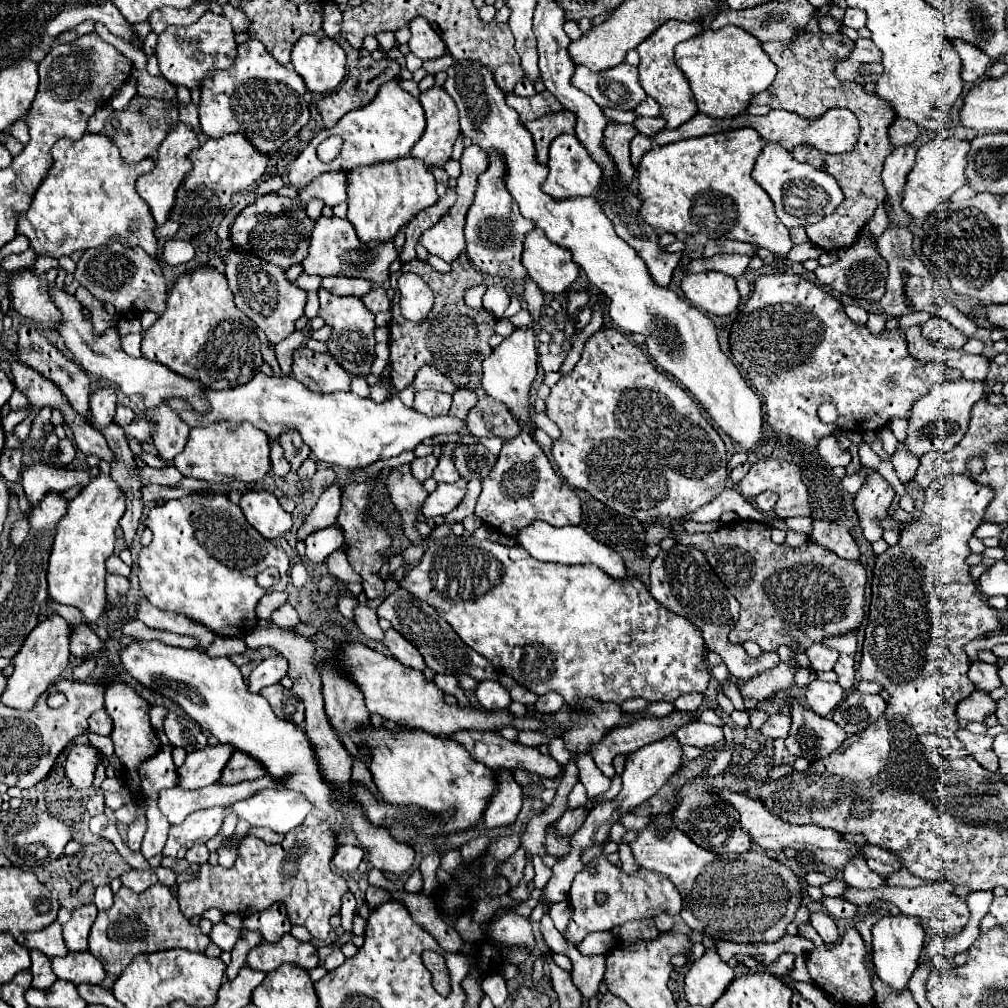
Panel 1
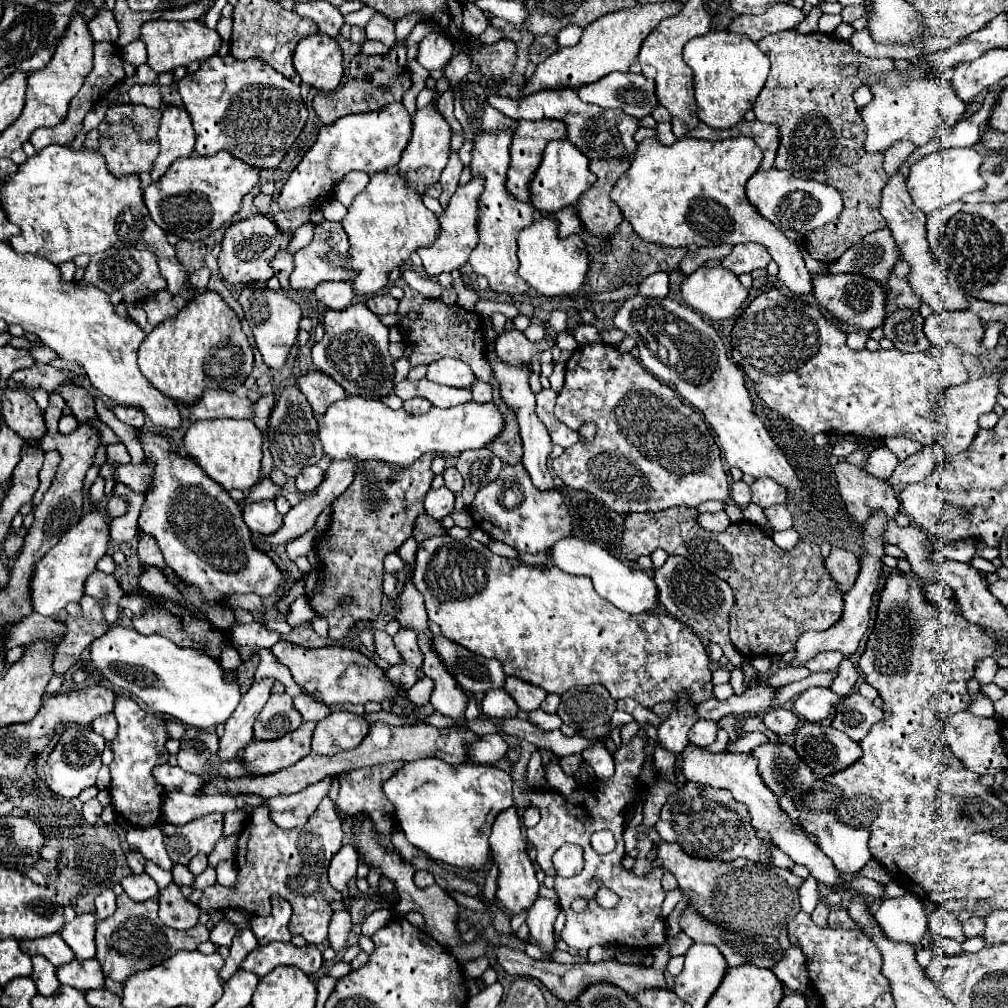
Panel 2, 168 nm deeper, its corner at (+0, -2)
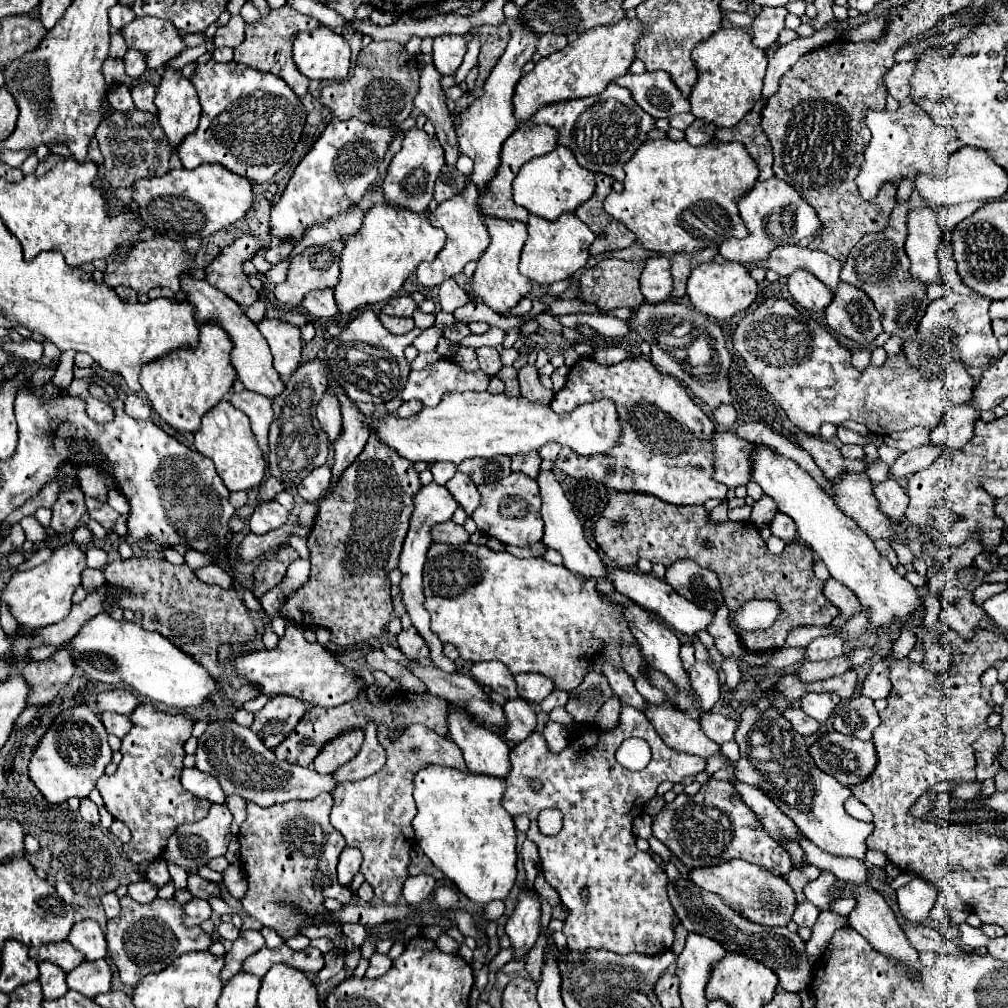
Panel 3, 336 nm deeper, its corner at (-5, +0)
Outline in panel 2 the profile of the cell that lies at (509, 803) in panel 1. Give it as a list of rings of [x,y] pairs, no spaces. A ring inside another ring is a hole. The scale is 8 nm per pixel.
[[[517,807],[505,809],[499,813],[499,817],[493,823],[493,831],[489,837],[489,845],[491,845],[491,857],[493,863],[499,867],[499,877],[497,877],[497,899],[511,911],[511,913],[519,913],[527,907],[531,907],[537,899],[537,889],[539,889],[539,881],[535,877],[535,867],[527,855],[527,845],[523,841],[521,835],[521,821],[519,821],[519,813]]]

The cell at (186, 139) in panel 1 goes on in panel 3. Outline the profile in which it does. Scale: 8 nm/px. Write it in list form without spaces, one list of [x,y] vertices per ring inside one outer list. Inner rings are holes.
[[[166,67],[156,89],[158,119],[172,145],[172,149],[198,127],[200,103],[198,93],[190,79],[186,79],[180,69]]]

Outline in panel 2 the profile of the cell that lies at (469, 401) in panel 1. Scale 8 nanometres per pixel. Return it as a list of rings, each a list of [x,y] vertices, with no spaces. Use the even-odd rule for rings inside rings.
[[[475,381],[471,385],[471,393],[473,393],[471,401],[477,401],[477,403],[489,403],[491,401],[491,385],[487,385],[483,381]]]

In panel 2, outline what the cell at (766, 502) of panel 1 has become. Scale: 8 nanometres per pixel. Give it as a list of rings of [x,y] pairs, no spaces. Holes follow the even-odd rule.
[[[771,505],[765,509],[765,515],[773,531],[783,531],[793,527],[793,517],[785,505]]]

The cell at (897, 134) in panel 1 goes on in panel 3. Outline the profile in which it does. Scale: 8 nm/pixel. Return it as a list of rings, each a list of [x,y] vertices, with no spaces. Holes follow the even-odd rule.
[[[900,201],[890,215],[890,225],[880,233],[862,237],[862,241],[858,241],[856,247],[850,251],[848,261],[844,263],[840,273],[840,279],[844,283],[858,287],[874,301],[874,307],[880,311],[880,321],[884,331],[900,339],[910,339],[916,333],[916,325],[920,323],[928,307],[926,285],[920,285],[920,281],[912,281],[908,273],[910,261],[904,251],[904,241],[908,233],[906,215],[908,215],[908,201]]]

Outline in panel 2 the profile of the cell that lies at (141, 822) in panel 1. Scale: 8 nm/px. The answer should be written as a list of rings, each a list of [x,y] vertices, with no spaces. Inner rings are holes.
[[[129,851],[127,853],[127,863],[133,869],[133,873],[143,873],[143,865],[145,865],[145,857],[139,851]]]

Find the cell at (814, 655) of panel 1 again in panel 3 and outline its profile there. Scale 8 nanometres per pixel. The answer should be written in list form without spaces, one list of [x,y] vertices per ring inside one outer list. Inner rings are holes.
[[[816,637],[806,647],[808,661],[828,661],[828,659],[840,657],[842,653],[844,653],[844,643],[840,637]]]

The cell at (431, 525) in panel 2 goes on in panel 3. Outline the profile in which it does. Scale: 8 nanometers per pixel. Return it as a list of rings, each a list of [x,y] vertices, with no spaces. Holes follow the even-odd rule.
[[[452,521],[440,523],[436,527],[432,527],[432,539],[436,543],[448,543],[448,545],[462,545],[470,541],[470,535],[466,533],[466,529],[462,525],[456,525]]]

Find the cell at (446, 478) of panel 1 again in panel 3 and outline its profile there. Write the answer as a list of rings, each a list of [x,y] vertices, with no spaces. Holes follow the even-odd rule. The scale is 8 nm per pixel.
[[[456,473],[446,483],[446,487],[452,493],[452,497],[460,503],[460,507],[466,511],[466,515],[470,515],[480,505],[478,489],[476,489],[476,485],[472,483],[472,479],[466,473]]]

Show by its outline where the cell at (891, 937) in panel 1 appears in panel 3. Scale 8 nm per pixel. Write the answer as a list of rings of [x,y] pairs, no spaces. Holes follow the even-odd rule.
[[[916,877],[908,885],[900,887],[896,895],[898,895],[900,913],[904,915],[904,919],[924,921],[938,897],[938,889],[932,883]]]

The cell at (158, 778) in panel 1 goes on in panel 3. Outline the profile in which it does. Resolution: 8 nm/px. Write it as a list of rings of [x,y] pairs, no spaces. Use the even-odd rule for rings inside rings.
[[[196,767],[182,771],[182,785],[192,795],[208,799],[210,803],[226,803],[226,795],[216,777],[212,777],[210,773],[202,773]]]

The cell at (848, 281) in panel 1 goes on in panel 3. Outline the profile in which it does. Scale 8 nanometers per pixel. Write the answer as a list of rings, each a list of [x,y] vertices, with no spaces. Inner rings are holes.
[[[846,283],[838,285],[832,303],[826,307],[826,323],[828,323],[830,329],[834,329],[836,333],[852,339],[860,347],[868,347],[868,343],[872,343],[882,333],[880,313],[872,305],[872,299],[866,293],[860,293],[860,289],[846,285]]]

